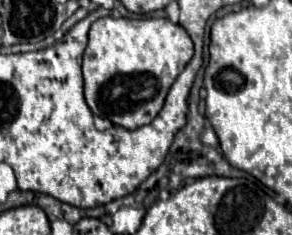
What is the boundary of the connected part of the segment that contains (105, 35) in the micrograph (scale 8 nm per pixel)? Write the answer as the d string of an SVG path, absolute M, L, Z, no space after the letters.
M98 18L90 28L82 62L84 98L90 112L126 130L150 124L192 54L194 44L188 32L168 18Z

